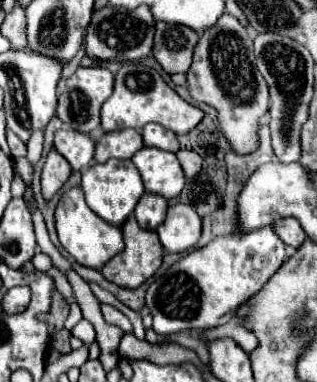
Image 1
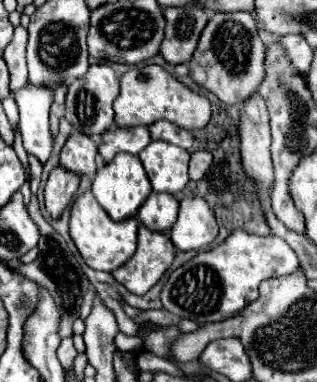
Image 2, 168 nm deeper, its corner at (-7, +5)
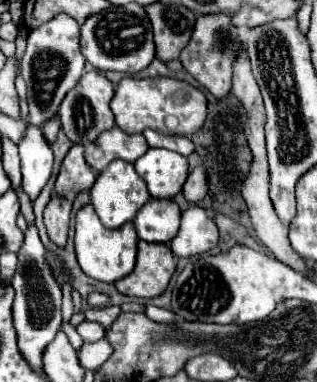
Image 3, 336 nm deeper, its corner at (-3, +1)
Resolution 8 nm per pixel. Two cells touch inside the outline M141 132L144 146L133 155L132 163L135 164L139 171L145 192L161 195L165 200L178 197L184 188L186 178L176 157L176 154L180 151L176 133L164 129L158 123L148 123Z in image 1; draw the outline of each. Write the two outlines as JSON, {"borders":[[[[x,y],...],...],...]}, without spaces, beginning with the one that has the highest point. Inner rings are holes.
{"borders":[[[[148,123],[148,125],[143,127],[141,132],[144,146],[155,147],[176,154],[180,151],[176,133],[173,133],[173,131],[169,129],[164,129],[163,126],[158,123]]],[[[143,146],[133,155],[132,163],[139,171],[145,192],[171,200],[183,190],[186,178],[176,153]]]]}

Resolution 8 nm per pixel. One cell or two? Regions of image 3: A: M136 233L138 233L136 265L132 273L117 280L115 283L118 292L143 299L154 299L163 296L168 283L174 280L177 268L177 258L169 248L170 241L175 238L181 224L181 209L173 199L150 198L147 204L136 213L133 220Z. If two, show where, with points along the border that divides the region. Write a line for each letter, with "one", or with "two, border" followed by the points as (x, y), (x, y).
A: two, border (139, 239), (150, 242), (163, 242), (168, 245)

